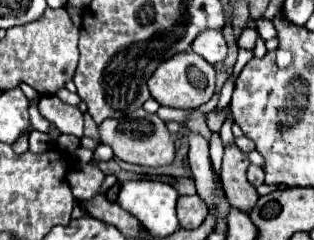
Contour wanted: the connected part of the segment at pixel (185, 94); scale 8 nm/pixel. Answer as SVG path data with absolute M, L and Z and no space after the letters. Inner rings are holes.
M182 52L182 54L174 54L170 60L162 62L154 70L154 74L148 80L148 88L150 88L150 96L160 106L186 110L186 108L198 108L212 98L214 80L216 80L216 72L214 72L212 64L208 64L202 56L198 56L194 52Z

